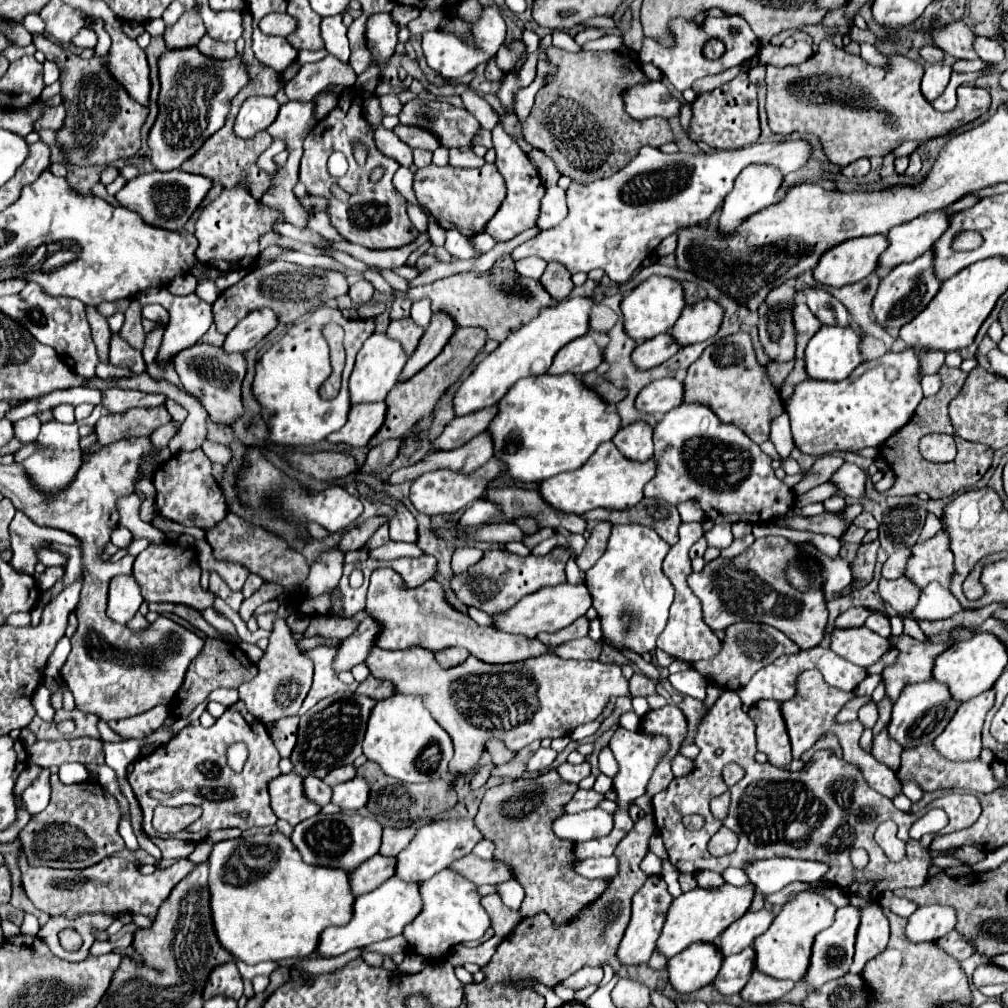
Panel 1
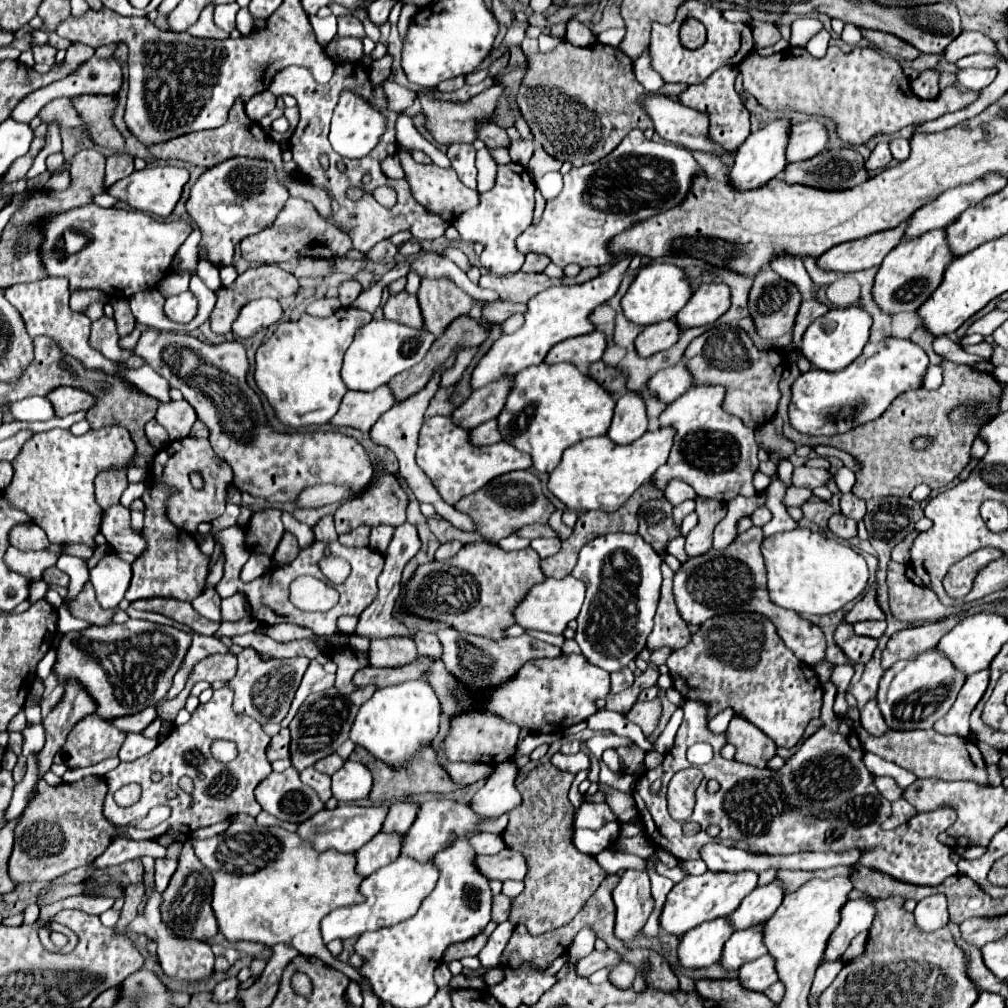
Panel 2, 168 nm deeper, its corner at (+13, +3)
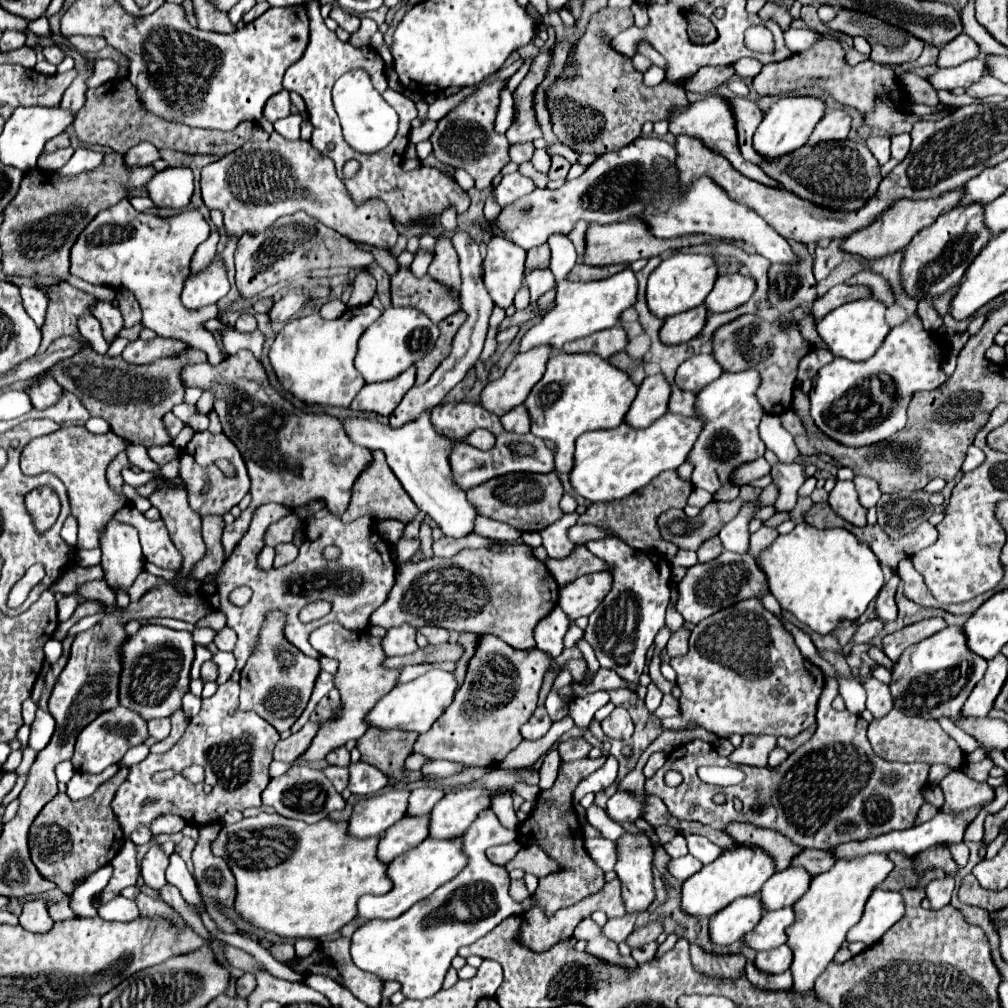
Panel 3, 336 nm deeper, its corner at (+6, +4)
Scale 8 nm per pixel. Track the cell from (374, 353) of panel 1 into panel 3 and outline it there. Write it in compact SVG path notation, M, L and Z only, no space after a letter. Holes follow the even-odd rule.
M388 308L382 316L364 332L358 340L356 352L356 370L362 374L364 382L386 382L400 376L412 364L422 360L438 340L438 326L420 310L414 308Z

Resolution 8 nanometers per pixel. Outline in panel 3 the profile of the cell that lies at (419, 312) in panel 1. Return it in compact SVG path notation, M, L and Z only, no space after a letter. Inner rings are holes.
M420 248L420 250L416 252L416 258L414 258L412 266L410 266L412 274L414 274L416 278L422 278L422 276L426 276L430 262L432 262L432 254L428 254L428 252L424 252L424 250Z

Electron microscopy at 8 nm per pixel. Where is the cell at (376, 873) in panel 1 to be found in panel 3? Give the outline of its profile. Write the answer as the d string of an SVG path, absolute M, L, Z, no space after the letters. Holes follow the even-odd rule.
M404 816L378 842L378 858L390 864L396 856L418 846L428 836L428 816Z

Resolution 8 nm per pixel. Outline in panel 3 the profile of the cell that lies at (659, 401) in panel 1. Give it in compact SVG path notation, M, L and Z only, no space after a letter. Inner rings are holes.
M710 354L692 356L692 360L680 364L676 370L676 386L686 392L698 392L706 384L714 382L722 374L722 368Z

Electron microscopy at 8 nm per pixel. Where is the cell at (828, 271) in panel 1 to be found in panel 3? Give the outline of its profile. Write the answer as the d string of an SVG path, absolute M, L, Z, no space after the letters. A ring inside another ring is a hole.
M958 188L956 192L948 192L946 196L940 196L936 200L900 200L882 218L878 218L872 226L864 228L862 232L854 232L848 240L844 240L840 244L840 248L844 248L844 252L848 252L848 254L858 254L866 260L878 260L878 258L890 256L890 254L902 250L912 240L912 236L916 236L916 232L930 226L936 220L936 216L950 210L960 200L960 196L962 196L962 188Z

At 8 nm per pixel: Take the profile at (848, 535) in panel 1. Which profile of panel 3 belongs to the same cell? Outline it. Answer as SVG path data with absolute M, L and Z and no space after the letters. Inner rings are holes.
M838 480L834 490L830 492L828 504L832 506L832 510L838 516L848 520L850 524L856 524L856 526L866 524L866 510L860 508L860 502L858 502L858 496L856 496L852 482L840 482Z

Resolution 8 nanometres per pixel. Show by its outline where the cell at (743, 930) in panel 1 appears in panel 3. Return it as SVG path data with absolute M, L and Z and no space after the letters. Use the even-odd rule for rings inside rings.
M786 868L782 872L776 872L762 888L760 902L766 912L780 910L786 906L792 906L796 900L804 896L804 892L810 886L810 876L804 872L804 868Z

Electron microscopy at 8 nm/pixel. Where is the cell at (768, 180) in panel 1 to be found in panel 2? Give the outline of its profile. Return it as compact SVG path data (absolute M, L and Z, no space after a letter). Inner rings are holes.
M775 119L745 139L745 143L735 153L735 165L731 167L731 175L729 175L735 189L757 189L783 171L783 167L787 165L785 149L787 149L789 129L791 123L787 119Z

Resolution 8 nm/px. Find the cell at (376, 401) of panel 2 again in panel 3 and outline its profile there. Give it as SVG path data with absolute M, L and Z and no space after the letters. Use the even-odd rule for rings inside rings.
M408 368L400 376L380 384L366 384L358 396L352 400L352 412L374 412L380 416L390 416L394 408L400 404L404 394L414 386L416 368Z

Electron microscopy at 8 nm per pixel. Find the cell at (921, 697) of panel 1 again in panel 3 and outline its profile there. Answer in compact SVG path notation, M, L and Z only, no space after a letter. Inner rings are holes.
M948 626L948 628L940 630L938 634L910 646L908 650L904 650L902 656L898 658L898 662L894 664L892 682L890 682L894 708L900 708L902 712L908 712L908 716L924 716L924 720L930 720L930 718L938 720L942 716L952 718L960 712L962 704L966 702L968 694L978 684L978 680L984 676L984 672L986 672L986 660L968 650L962 628Z

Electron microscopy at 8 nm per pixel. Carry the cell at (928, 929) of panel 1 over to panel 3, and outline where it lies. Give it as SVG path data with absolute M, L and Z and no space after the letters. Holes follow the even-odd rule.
M946 876L942 880L932 880L926 886L926 898L930 902L930 908L934 912L938 912L940 908L948 906L950 898L952 898L952 892L954 892L954 880L950 876Z

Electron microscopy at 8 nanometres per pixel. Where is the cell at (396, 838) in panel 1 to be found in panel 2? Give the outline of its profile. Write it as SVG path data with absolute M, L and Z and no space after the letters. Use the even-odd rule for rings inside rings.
M397 801L389 807L389 815L383 823L383 831L387 833L405 833L415 817L417 817L417 811L419 811L419 803L415 801Z

